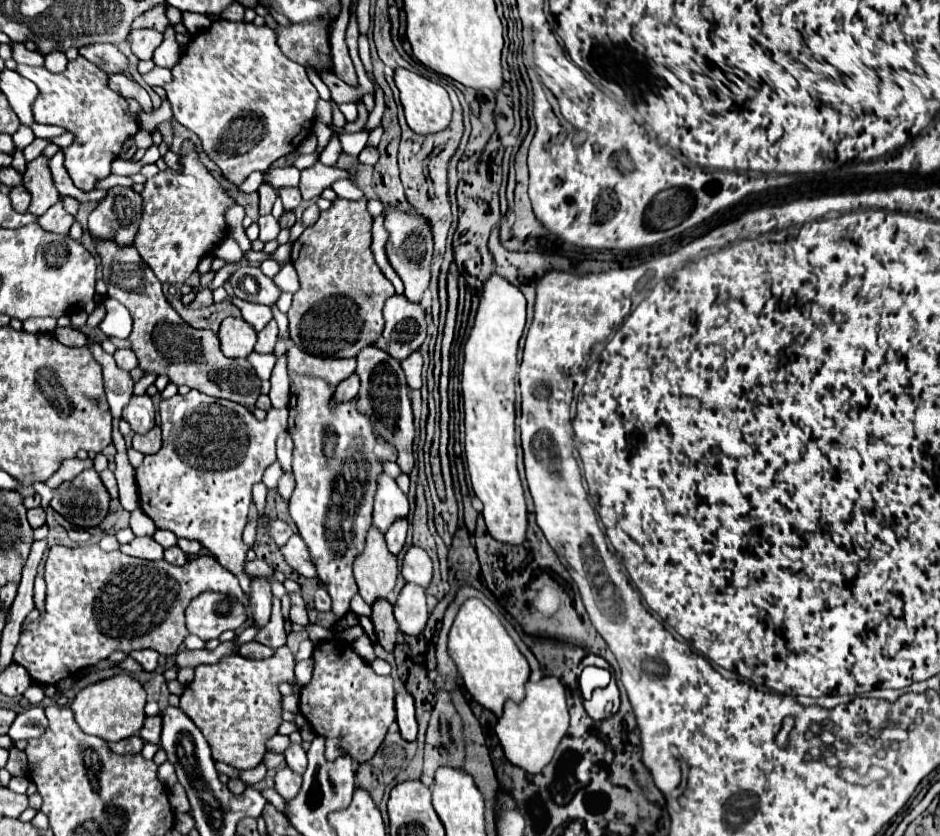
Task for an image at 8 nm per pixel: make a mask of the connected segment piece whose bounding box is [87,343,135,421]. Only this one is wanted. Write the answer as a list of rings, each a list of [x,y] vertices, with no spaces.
[[[87,343],[89,351],[93,353],[95,361],[101,363],[103,367],[103,379],[105,379],[105,393],[107,393],[107,401],[109,401],[109,409],[113,419],[121,419],[121,411],[123,407],[129,403],[129,399],[133,397],[133,379],[129,373],[121,371],[113,359],[113,355],[105,353],[103,347],[99,343]]]

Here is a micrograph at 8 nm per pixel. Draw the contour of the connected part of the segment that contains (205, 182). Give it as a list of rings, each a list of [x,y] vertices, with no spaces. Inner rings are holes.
[[[185,141],[179,155],[181,171],[165,169],[147,179],[141,197],[141,223],[135,235],[135,247],[143,261],[153,269],[161,283],[185,283],[197,269],[199,261],[213,253],[227,237],[225,213],[235,199],[219,185],[211,171],[201,163],[199,151]]]

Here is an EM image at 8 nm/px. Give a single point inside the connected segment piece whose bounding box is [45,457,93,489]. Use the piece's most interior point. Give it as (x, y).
(71, 468)

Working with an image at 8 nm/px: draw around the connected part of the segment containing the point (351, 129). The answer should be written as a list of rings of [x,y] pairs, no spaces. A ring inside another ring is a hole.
[[[359,100],[356,104],[358,106],[358,112],[359,112],[358,118],[355,122],[347,122],[344,128],[340,130],[342,133],[351,134],[359,132],[360,130],[363,129],[363,127],[367,122],[369,113],[367,112],[363,101]]]

